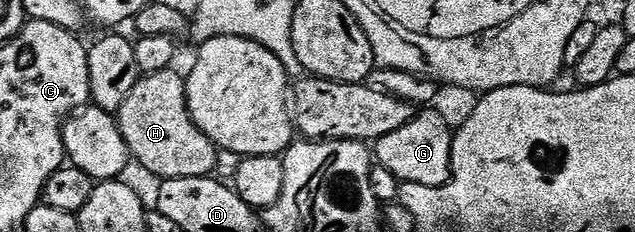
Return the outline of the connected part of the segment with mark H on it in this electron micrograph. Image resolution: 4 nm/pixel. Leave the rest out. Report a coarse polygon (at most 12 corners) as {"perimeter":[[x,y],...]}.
{"perimeter":[[172,68],[140,77],[117,115],[156,179],[206,178],[219,150]]}

